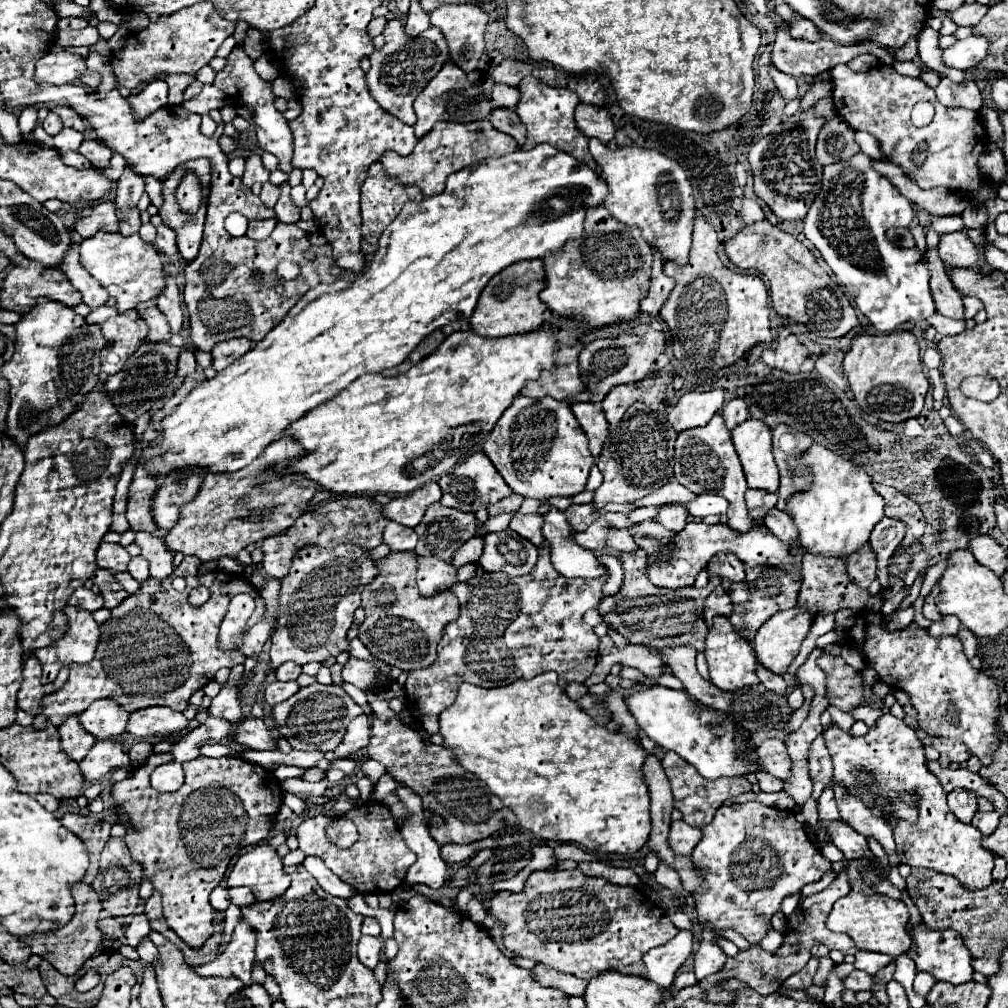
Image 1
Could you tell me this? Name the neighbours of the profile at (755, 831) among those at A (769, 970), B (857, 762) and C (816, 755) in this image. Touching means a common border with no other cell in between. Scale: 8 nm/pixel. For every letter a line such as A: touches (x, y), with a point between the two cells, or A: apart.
A: touches (716, 971)
B: apart
C: apart

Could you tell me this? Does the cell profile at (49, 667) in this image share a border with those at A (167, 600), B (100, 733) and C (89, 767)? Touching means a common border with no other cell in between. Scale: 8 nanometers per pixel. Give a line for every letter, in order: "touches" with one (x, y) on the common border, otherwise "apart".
A: touches (94, 653)
B: apart
C: apart

